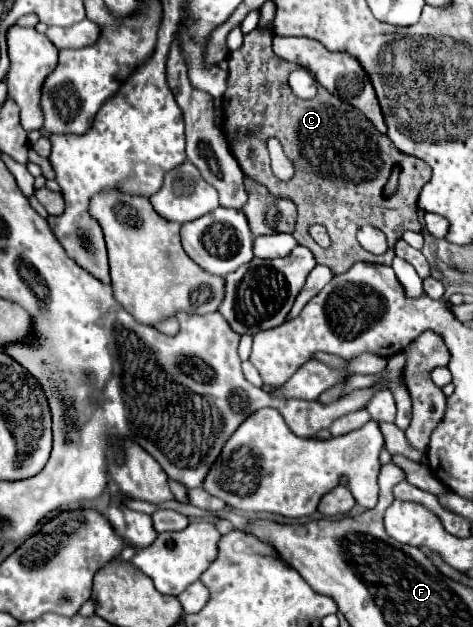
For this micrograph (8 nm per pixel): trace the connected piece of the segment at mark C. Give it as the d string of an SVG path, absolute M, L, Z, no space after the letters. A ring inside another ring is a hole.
M252 30L250 34L244 36L244 44L236 50L230 52L228 56L228 90L222 96L222 108L224 108L224 134L226 134L226 142L228 148L232 152L232 156L236 158L238 166L242 168L246 178L252 178L254 182L270 188L270 192L278 198L288 198L296 204L298 208L298 222L296 222L296 232L294 238L298 240L300 246L310 248L310 252L314 254L318 264L324 264L332 270L332 274L342 274L346 272L354 262L372 262L372 264L392 264L394 258L394 244L402 238L402 234L406 230L414 230L420 232L420 220L418 220L418 210L416 210L416 200L418 200L418 192L422 190L422 186L430 180L432 172L430 166L414 156L406 156L402 152L398 152L398 148L394 148L394 144L390 144L390 140L380 134L374 132L374 126L350 104L346 104L340 98L334 98L330 92L326 92L326 88L318 86L318 94L312 100L302 100L296 98L290 88L288 88L288 74L292 70L296 70L296 64L288 64L282 58L274 56L270 44L272 44L272 30ZM274 136L280 140L282 148L286 150L288 160L294 164L294 176L290 180L278 180L270 168L270 156L266 150L266 140ZM394 166L400 166L400 178L398 178L398 188L394 194L384 194L384 186L388 182L388 176L392 172ZM312 224L322 224L326 226L332 246L328 250L322 250L308 234L308 228ZM364 224L372 224L376 228L380 228L386 238L388 238L388 250L382 256L374 256L370 252L366 252L358 240L356 240L356 232L364 226Z

